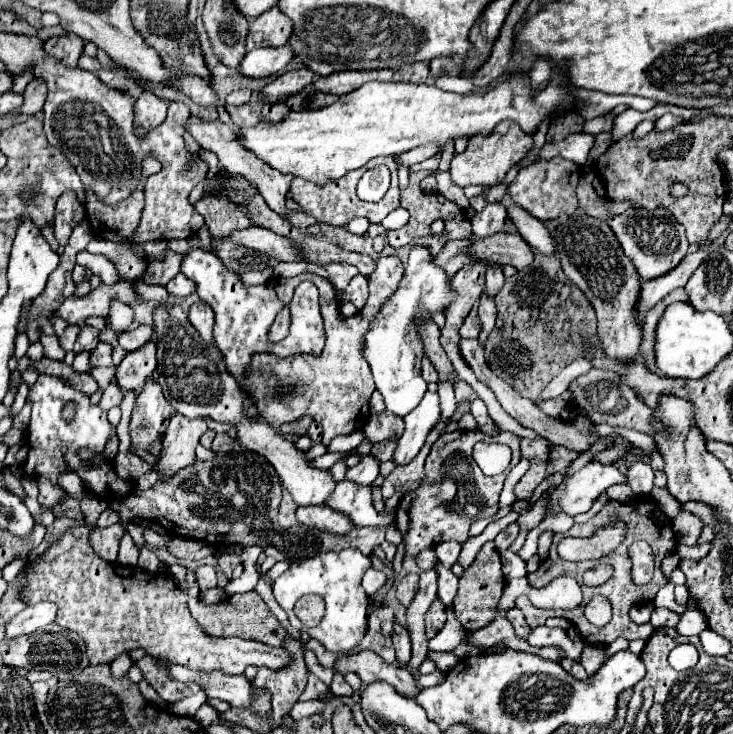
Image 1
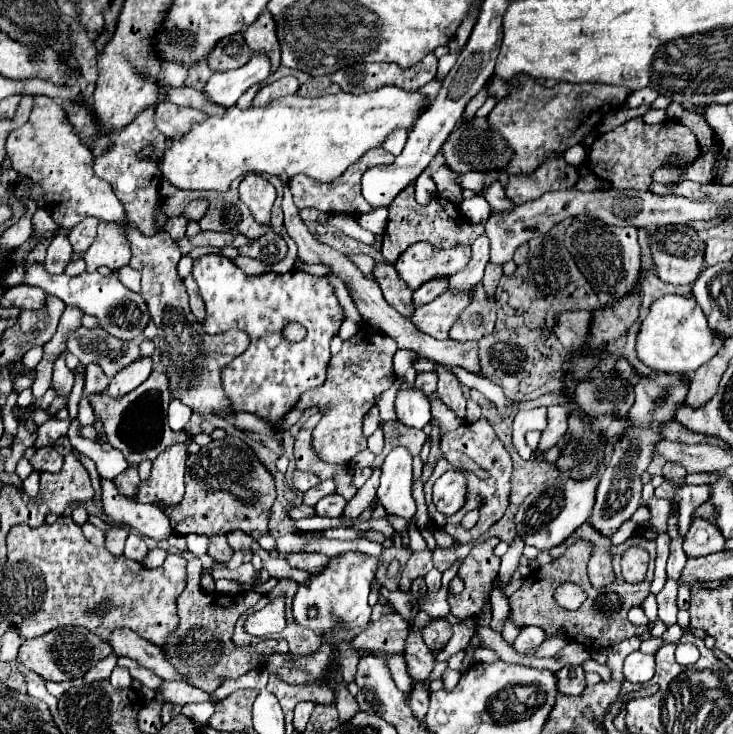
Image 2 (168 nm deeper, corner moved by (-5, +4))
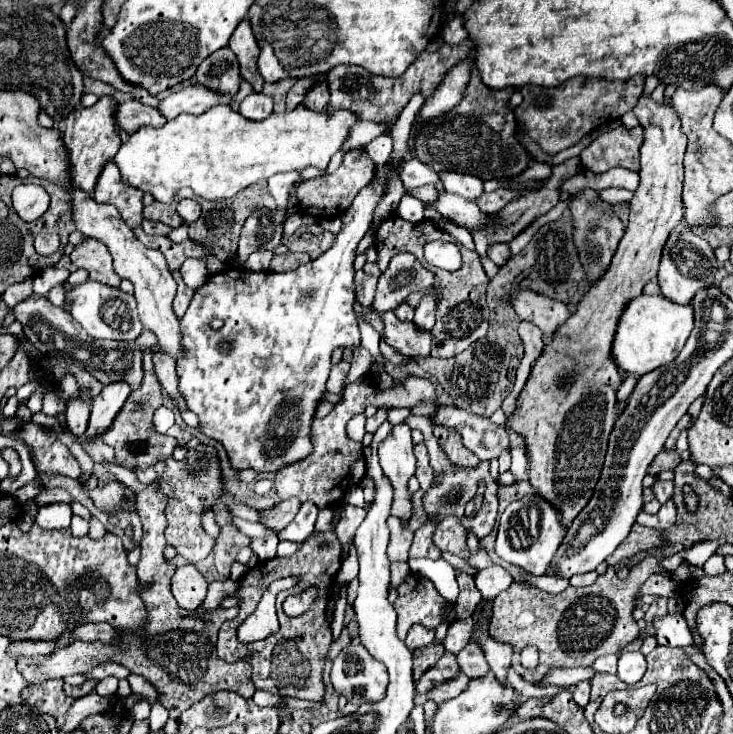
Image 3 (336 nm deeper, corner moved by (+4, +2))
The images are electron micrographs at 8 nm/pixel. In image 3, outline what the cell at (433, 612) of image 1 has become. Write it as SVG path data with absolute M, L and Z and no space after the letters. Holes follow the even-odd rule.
M431 642L425 648L417 648L413 650L413 678L419 680L419 674L423 674L423 670L429 670L431 666L435 666L435 662L443 656L445 648L439 642Z

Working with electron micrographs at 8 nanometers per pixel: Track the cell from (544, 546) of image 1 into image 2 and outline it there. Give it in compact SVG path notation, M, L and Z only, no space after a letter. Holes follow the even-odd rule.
M589 522L582 524L581 528L578 528L578 530L560 546L549 550L549 554L554 559L560 557L566 548L577 539L594 543L592 556L590 556L590 560L588 560L588 576L590 576L592 586L594 586L594 588L604 588L604 586L612 584L615 580L615 573L614 570L612 570L612 554L610 554L611 541L592 528Z

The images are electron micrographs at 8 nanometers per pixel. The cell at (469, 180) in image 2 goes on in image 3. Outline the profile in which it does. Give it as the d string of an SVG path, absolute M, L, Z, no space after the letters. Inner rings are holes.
M411 158L405 162L405 166L401 170L401 182L405 184L405 188L419 188L423 184L439 184L441 178L435 170L427 168L417 158Z

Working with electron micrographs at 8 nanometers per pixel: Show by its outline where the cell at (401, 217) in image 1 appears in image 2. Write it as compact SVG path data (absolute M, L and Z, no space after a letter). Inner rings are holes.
M380 208L380 210L374 210L374 212L368 212L368 214L360 214L360 216L354 216L354 220L370 230L372 234L382 234L384 228L386 228L386 220L388 220L388 210L386 208Z

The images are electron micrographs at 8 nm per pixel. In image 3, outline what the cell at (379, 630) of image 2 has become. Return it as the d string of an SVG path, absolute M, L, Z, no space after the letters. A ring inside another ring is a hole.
M409 574L397 592L397 636L401 640L405 640L411 624L423 624L425 628L437 628L441 624L445 598L429 578Z

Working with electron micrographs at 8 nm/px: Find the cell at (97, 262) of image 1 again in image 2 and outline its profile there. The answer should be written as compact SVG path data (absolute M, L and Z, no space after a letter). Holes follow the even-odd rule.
M124 266L118 270L118 278L134 292L140 292L140 274L136 270L132 270L130 266Z

